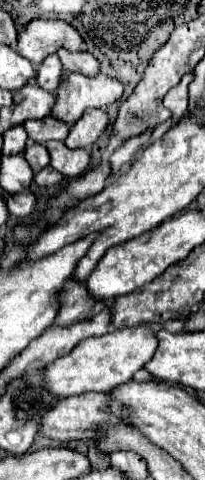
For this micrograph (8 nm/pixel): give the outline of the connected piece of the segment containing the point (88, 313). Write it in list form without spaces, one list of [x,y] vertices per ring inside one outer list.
[[[69,278],[67,286],[63,290],[63,306],[59,310],[59,318],[55,318],[55,324],[71,326],[75,322],[81,322],[81,320],[87,320],[87,318],[99,314],[105,306],[107,306],[107,302],[93,298],[87,292],[87,286],[83,282]]]

